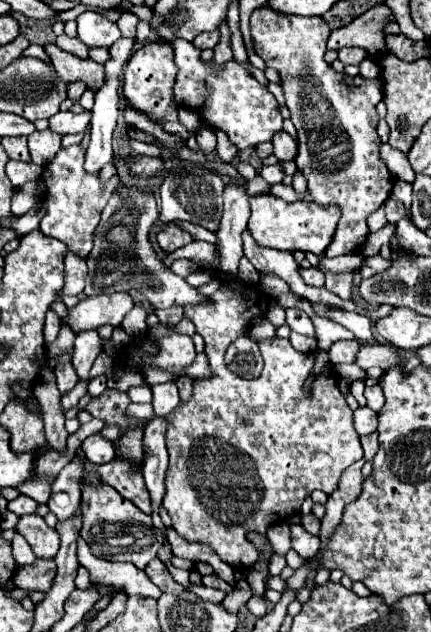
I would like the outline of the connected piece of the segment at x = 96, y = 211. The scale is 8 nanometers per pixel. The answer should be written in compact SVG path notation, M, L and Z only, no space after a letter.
M74 144L68 148L60 148L56 152L56 158L44 166L42 182L46 186L50 186L50 200L46 200L46 214L40 220L40 230L46 236L58 238L72 250L72 254L86 260L92 250L94 232L100 222L100 214L102 214L106 202L110 200L110 196L118 184L118 178L112 176L108 180L108 184L102 184L98 172L88 174L84 170L84 150L80 144Z

